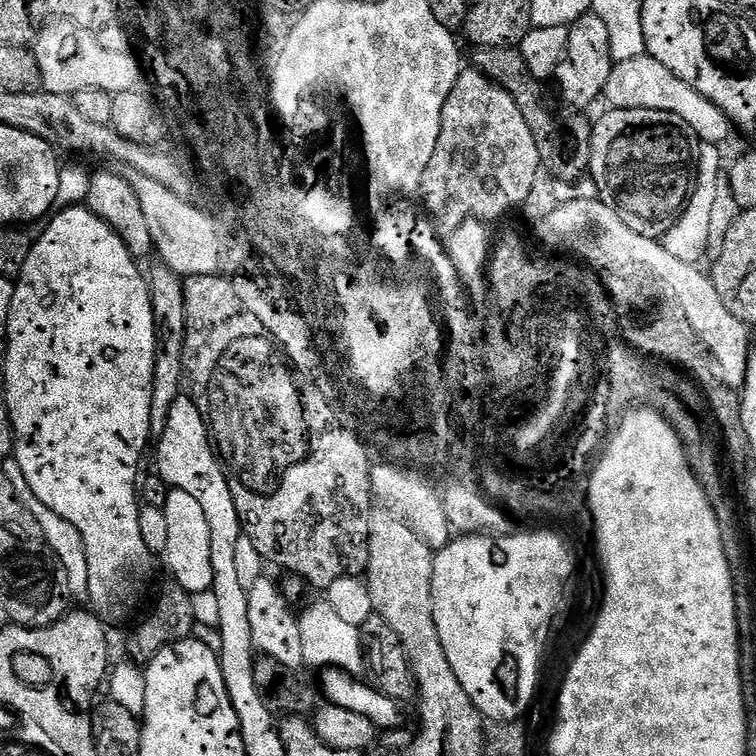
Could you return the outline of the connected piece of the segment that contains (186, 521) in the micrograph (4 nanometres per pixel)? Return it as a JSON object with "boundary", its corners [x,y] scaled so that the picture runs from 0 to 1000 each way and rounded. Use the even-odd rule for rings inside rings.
{"boundary":[[[226,647],[217,671],[221,705],[220,728],[214,741],[222,745],[226,766],[250,786],[279,783],[283,770],[283,747],[278,743],[278,696],[272,692],[272,680],[267,668],[246,648]]]}

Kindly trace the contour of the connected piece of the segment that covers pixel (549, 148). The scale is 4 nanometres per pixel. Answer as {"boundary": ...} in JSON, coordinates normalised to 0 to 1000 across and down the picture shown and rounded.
{"boundary":[[[687,62],[681,63],[630,63],[626,67],[623,89],[648,103],[659,114],[664,114],[685,135],[685,146],[690,146],[690,156],[696,156],[696,167],[701,167],[701,177],[706,177],[706,188],[712,193],[714,214],[721,229],[726,228],[735,238],[766,239],[778,228],[780,214],[780,164],[779,160],[762,159],[745,175],[735,165],[728,144],[720,139],[720,122],[716,107],[705,103],[696,93],[696,82],[690,77]]]}

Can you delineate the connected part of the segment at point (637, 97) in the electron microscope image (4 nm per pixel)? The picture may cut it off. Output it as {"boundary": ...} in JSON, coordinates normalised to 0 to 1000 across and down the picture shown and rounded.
{"boundary":[[[856,71],[820,85],[813,83],[800,112],[798,128],[807,135],[806,139],[810,143],[876,146],[881,151],[897,151],[897,156],[902,156],[902,161],[907,161],[907,167],[915,173],[917,181],[934,190],[956,192],[956,185],[971,175],[968,160],[960,156],[955,144],[944,140],[944,135],[939,135],[929,124],[923,124],[923,119],[918,119],[911,111],[898,106],[890,95],[881,93],[876,82],[870,82],[869,78]]]}

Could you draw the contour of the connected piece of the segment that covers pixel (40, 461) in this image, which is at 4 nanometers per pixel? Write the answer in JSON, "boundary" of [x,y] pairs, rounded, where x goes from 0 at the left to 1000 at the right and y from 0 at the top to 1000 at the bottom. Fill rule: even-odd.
{"boundary":[[[115,272],[82,275],[57,298],[58,308],[53,313],[50,311],[46,313],[40,341],[34,341],[34,352],[29,352],[25,365],[20,366],[16,403],[11,417],[8,440],[11,462],[5,466],[3,505],[8,511],[8,532],[13,542],[16,567],[21,575],[19,606],[24,616],[29,616],[29,627],[40,648],[45,648],[45,659],[50,659],[56,669],[66,669],[66,675],[71,675],[77,685],[87,685],[87,690],[93,690],[93,696],[98,696],[98,701],[108,706],[116,750],[115,798],[120,808],[144,827],[159,825],[179,807],[180,798],[189,791],[190,782],[201,767],[201,755],[206,751],[205,743],[201,742],[205,741],[204,733],[188,713],[188,701],[183,701],[183,680],[188,667],[183,660],[183,630],[180,635],[180,623],[184,622],[185,607],[190,603],[190,591],[198,587],[201,575],[198,532],[206,478],[206,427],[192,361],[189,358],[185,361],[187,351],[175,340],[172,331],[167,331],[161,315],[156,315],[153,306],[140,294],[135,294],[135,288],[130,288],[130,283],[120,280]]]}

